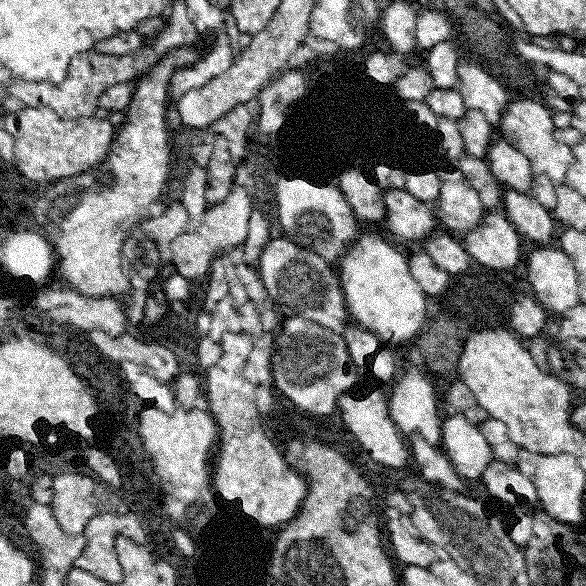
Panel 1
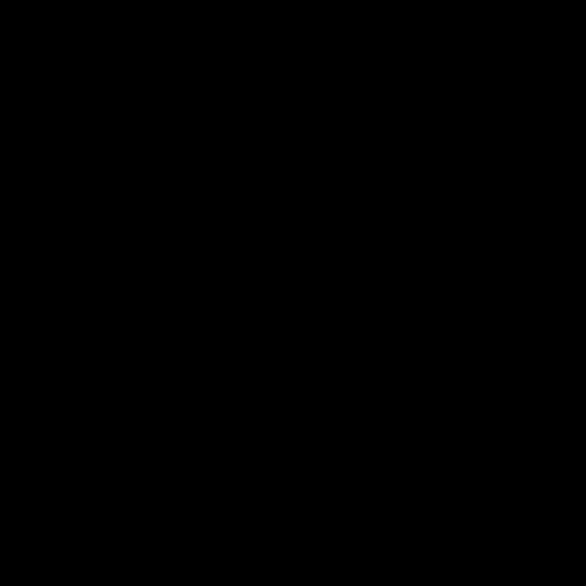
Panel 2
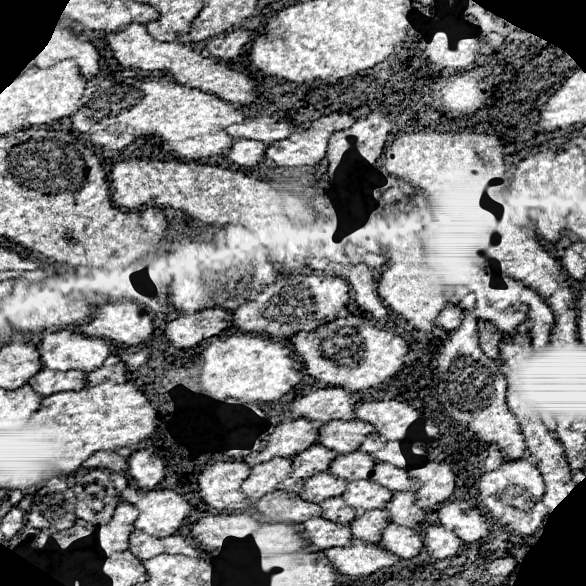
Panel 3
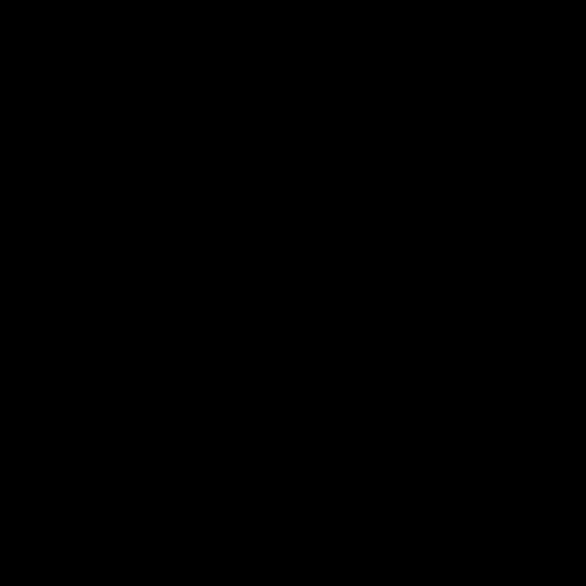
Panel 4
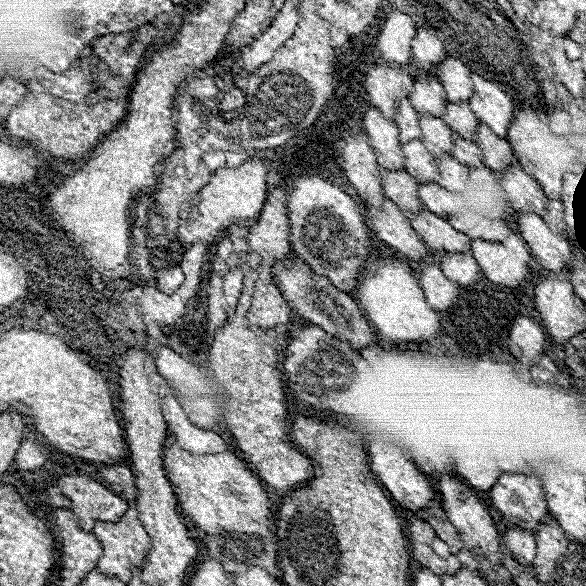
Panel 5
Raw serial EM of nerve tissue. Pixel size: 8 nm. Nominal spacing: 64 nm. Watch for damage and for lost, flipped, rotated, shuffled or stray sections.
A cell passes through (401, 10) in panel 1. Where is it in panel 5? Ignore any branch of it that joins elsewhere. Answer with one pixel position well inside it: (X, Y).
(394, 44)

